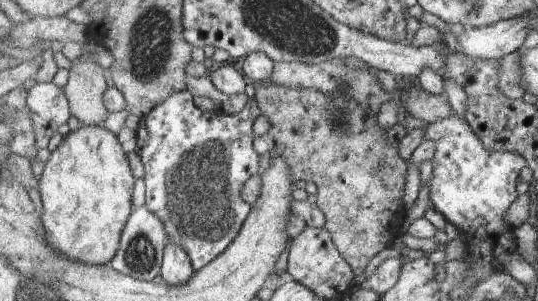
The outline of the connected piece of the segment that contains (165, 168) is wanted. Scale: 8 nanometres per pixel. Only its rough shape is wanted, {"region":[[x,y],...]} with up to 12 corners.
{"region":[[176,91],[138,124],[146,203],[201,271],[253,205],[256,97]]}

